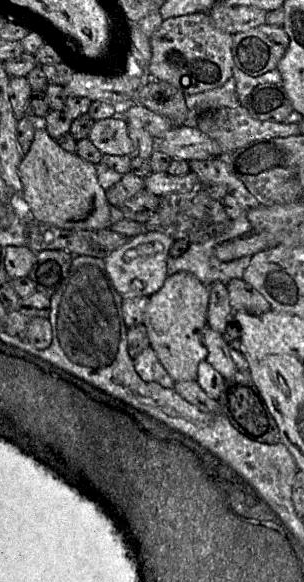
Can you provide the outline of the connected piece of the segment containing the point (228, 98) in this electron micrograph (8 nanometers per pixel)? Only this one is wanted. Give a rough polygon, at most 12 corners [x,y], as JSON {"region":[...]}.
{"region":[[230,78],[219,88],[185,95],[191,112],[241,106]]}

